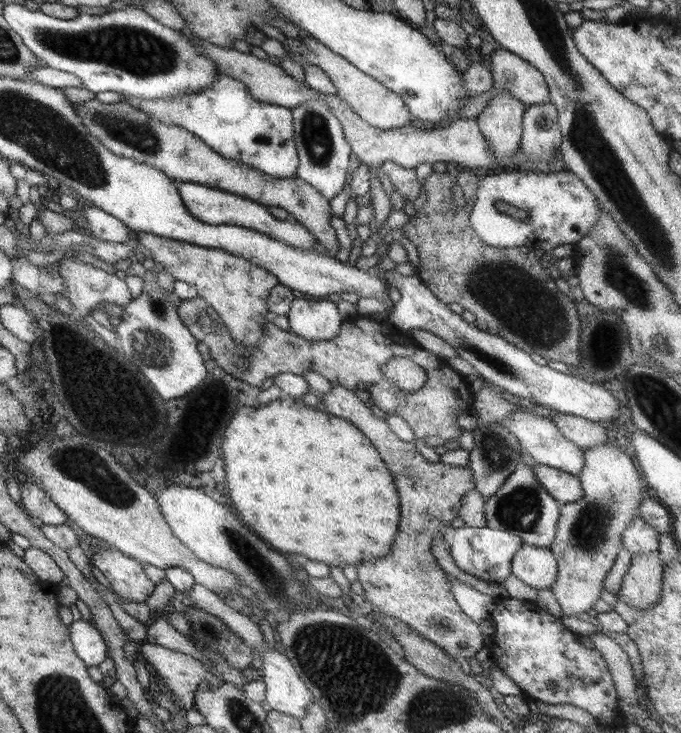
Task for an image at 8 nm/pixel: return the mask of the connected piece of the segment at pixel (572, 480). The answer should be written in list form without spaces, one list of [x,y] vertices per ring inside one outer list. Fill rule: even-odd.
[[[534,464],[534,475],[538,477],[540,485],[553,496],[560,505],[580,500],[584,489],[579,477],[572,473],[564,472],[549,466]]]

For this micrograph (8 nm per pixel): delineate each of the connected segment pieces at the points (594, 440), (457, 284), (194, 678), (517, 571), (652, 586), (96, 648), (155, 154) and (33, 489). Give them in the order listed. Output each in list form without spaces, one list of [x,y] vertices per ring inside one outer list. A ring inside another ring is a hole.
[[[555,412],[551,420],[556,423],[556,427],[558,427],[562,435],[573,444],[576,444],[583,452],[608,442],[607,426],[602,426],[598,422],[562,414],[562,412]]]
[[[432,171],[424,180],[426,204],[418,209],[400,231],[419,252],[420,280],[447,305],[456,303],[476,316],[474,325],[484,332],[504,338],[515,348],[563,364],[580,359],[580,320],[577,304],[556,287],[555,277],[542,267],[532,244],[492,248],[474,232],[470,215],[478,191],[479,178],[463,171],[457,177]],[[461,188],[465,206],[455,204],[453,190]]]
[[[143,642],[140,656],[148,660],[164,678],[167,686],[174,692],[179,702],[187,710],[195,708],[195,690],[203,683],[221,686],[224,680],[211,674],[200,660],[172,649]]]
[[[523,543],[512,558],[512,574],[537,591],[551,588],[557,579],[557,560],[548,547]]]
[[[652,551],[648,554],[633,555],[628,572],[624,575],[618,599],[625,600],[628,606],[636,609],[646,609],[655,605],[663,590],[663,574],[665,564],[662,561],[660,551]]]
[[[74,619],[74,622],[68,626],[68,630],[75,653],[87,667],[98,666],[107,659],[107,644],[92,621]]]
[[[94,97],[84,104],[73,104],[73,110],[80,122],[88,128],[88,132],[96,136],[112,154],[156,167],[177,183],[186,181],[201,184],[240,195],[266,207],[283,208],[292,219],[312,232],[330,255],[334,256],[340,250],[336,231],[330,225],[334,216],[330,201],[300,177],[276,178],[238,160],[226,159],[186,129],[162,123],[125,102],[102,104]]]
[[[26,480],[21,484],[21,502],[29,516],[39,518],[43,524],[60,526],[68,520],[66,514],[50,500],[44,488],[36,480]]]

